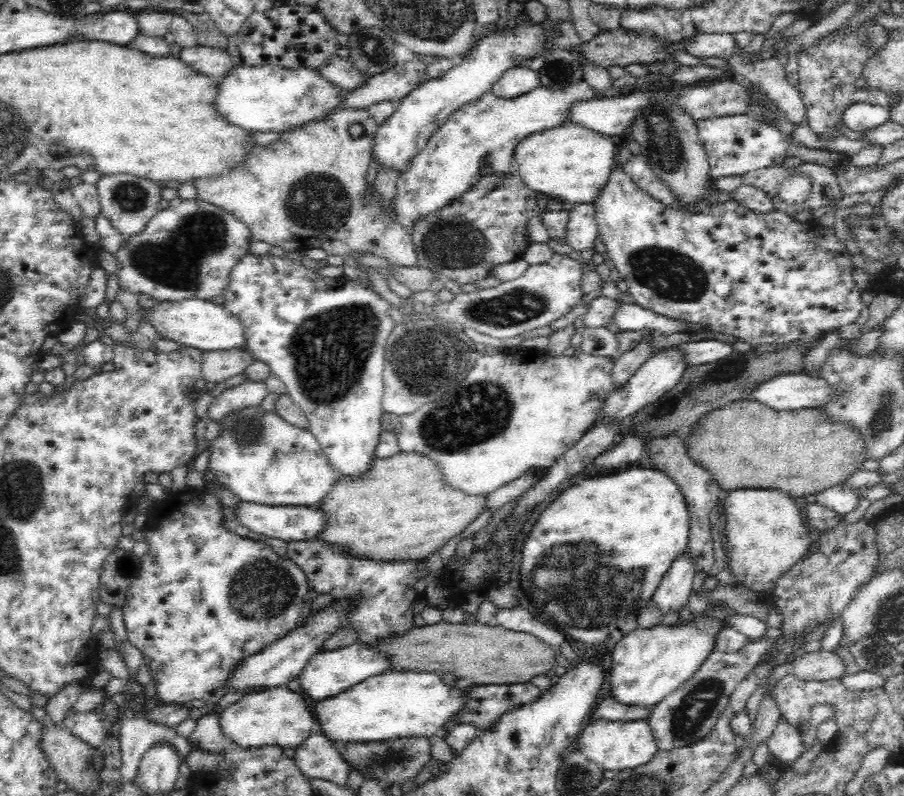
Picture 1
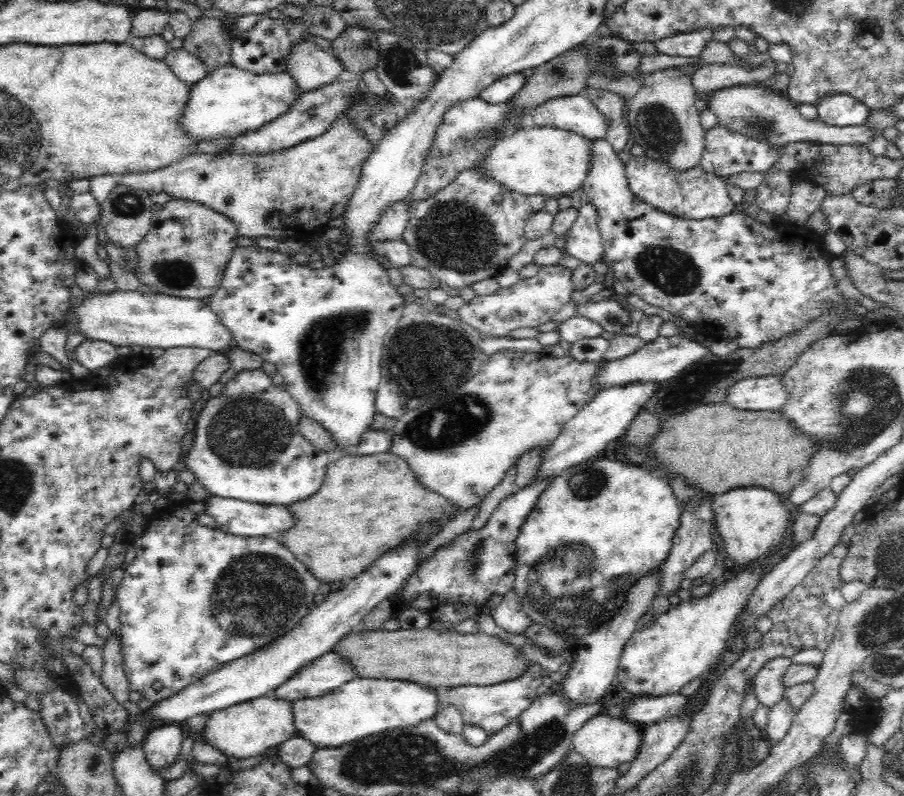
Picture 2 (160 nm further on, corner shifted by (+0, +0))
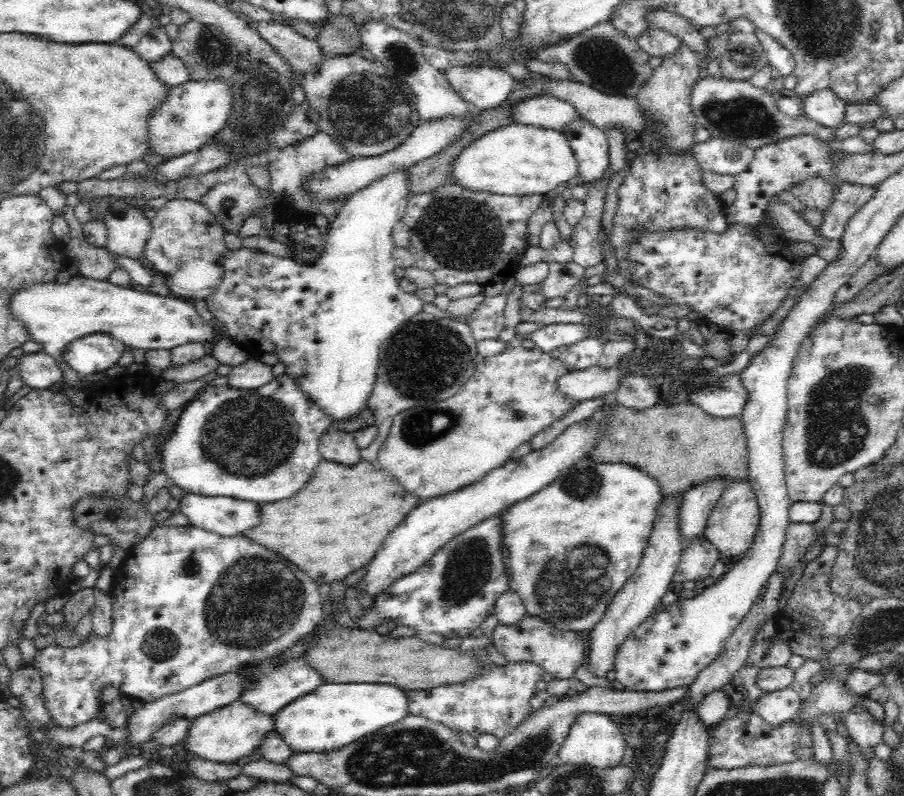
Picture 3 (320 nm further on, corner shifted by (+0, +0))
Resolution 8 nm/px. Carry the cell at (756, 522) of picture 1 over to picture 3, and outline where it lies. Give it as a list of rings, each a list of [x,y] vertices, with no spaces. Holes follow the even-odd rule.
[[[730,481],[706,518],[703,537],[716,546],[722,556],[740,556],[752,546],[754,534],[758,528],[758,518],[760,518],[760,514],[756,495],[748,481]]]

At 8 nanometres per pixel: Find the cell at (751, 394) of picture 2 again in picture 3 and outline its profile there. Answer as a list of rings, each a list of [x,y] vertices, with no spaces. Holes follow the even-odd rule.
[[[737,373],[723,376],[720,383],[705,391],[692,390],[687,395],[688,405],[698,406],[716,418],[738,417],[746,405],[747,393]]]

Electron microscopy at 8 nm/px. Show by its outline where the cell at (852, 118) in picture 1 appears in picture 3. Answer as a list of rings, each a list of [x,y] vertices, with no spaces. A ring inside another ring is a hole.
[[[830,89],[813,91],[801,98],[801,104],[804,116],[812,121],[828,127],[835,128],[842,124],[842,114],[846,103],[838,98]]]

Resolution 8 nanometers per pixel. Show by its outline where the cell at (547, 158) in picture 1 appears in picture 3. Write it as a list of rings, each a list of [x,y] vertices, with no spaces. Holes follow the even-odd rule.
[[[514,122],[500,125],[470,142],[452,161],[449,182],[470,191],[490,194],[544,195],[558,184],[578,176],[578,164],[564,133]]]

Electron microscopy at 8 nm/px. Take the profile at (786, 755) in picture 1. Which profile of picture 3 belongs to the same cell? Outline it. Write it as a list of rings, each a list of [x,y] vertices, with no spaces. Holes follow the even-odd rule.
[[[791,685],[772,692],[763,693],[750,705],[771,727],[780,726],[784,720],[797,716],[801,710],[801,700]]]

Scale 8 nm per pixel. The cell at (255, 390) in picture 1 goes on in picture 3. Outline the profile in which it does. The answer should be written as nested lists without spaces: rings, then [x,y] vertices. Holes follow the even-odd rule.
[[[253,355],[247,362],[230,368],[228,385],[236,389],[256,389],[274,380],[273,366],[264,364]]]

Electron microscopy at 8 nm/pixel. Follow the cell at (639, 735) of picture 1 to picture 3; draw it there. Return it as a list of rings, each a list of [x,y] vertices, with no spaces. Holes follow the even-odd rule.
[[[592,712],[578,714],[568,732],[566,740],[560,744],[560,749],[556,752],[559,764],[577,767],[587,764],[604,770],[621,762],[622,752],[627,743],[622,737],[619,724],[610,719],[609,715]]]

